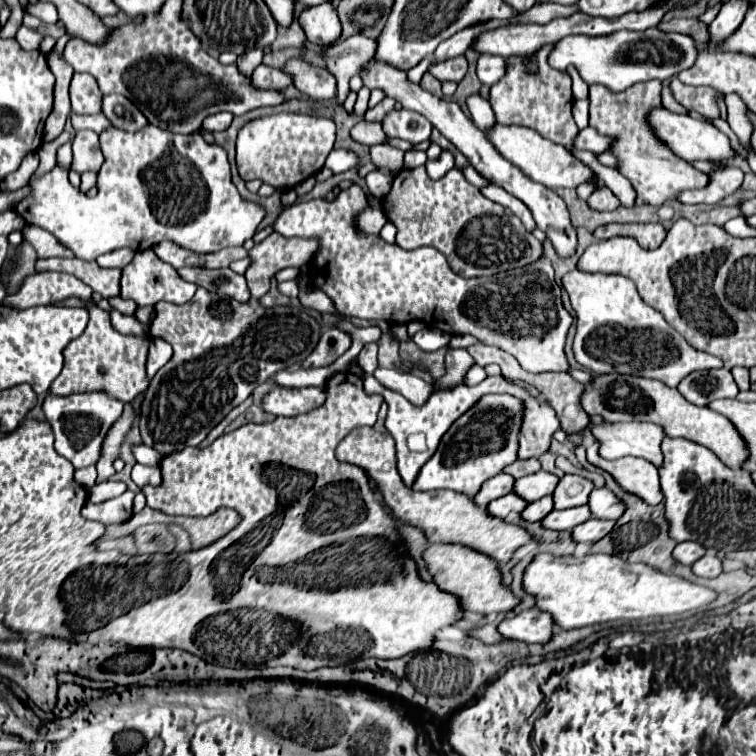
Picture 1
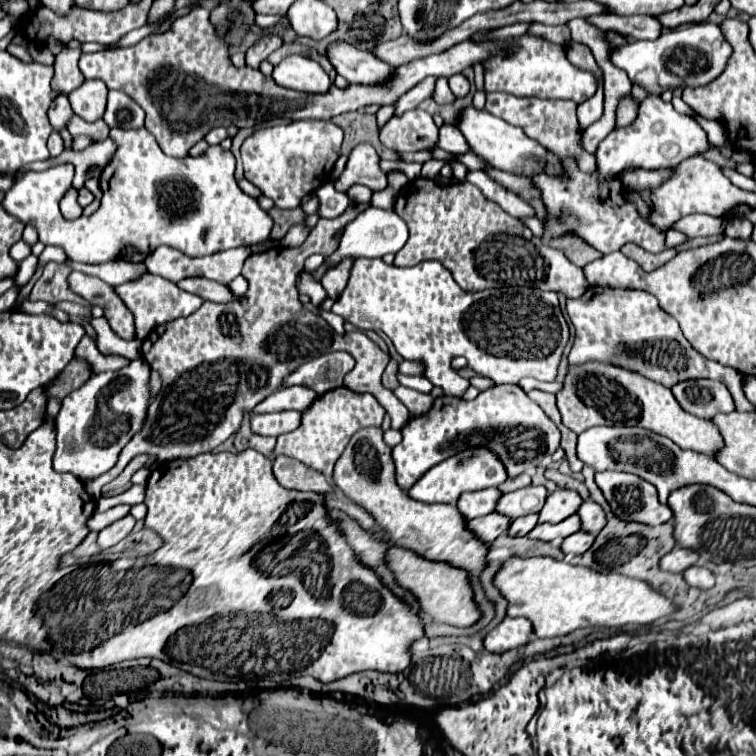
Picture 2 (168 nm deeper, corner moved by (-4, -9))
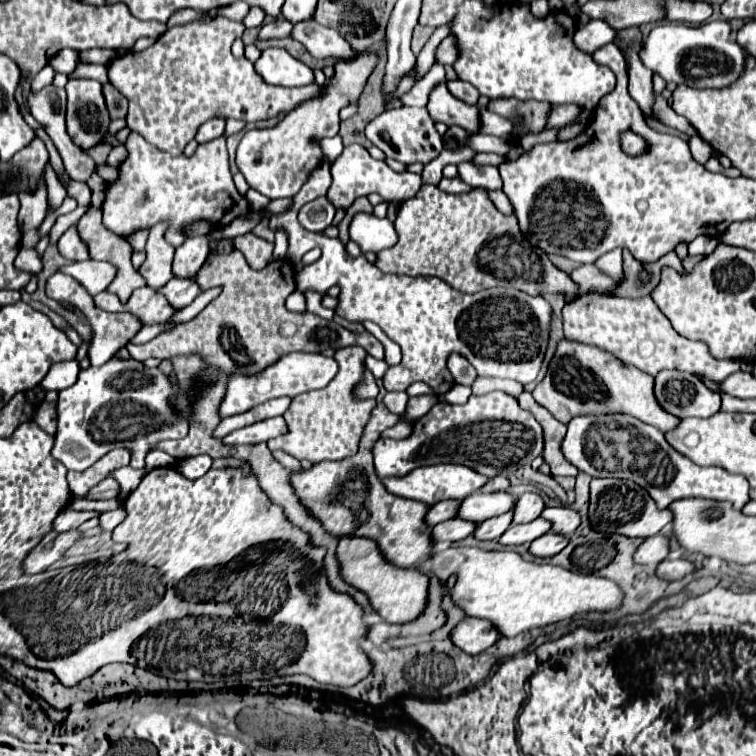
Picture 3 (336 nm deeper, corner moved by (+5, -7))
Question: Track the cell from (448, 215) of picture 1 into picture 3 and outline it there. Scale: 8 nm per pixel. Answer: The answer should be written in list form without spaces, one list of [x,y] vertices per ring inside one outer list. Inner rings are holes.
[[[424,184],[414,198],[402,202],[394,228],[398,234],[398,242],[392,248],[380,250],[374,262],[376,268],[382,270],[384,274],[436,276],[444,280],[446,284],[450,284],[452,288],[466,294],[474,294],[474,292],[496,288],[496,286],[516,288],[532,296],[546,294],[546,292],[578,294],[576,284],[572,284],[572,278],[566,272],[558,270],[550,262],[546,252],[542,252],[540,248],[532,248],[528,240],[524,240],[518,228],[516,216],[506,216],[500,210],[496,210],[496,206],[488,200],[486,192],[480,188],[468,194],[448,194],[448,192],[442,192],[438,186]]]

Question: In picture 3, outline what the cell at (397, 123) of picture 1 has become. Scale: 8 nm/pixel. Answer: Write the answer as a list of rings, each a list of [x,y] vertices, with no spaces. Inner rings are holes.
[[[398,106],[392,110],[382,112],[378,118],[374,118],[366,126],[366,136],[376,144],[386,156],[396,158],[402,164],[428,164],[442,152],[442,136],[438,134],[432,116],[428,114],[426,108],[408,108],[408,106]]]

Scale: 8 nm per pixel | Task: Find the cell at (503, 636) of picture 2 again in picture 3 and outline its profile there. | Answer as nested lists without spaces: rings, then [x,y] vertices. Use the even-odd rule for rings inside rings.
[[[464,618],[450,632],[450,640],[466,654],[480,654],[488,650],[494,644],[494,640],[500,640],[500,636],[496,636],[496,628],[492,628],[486,620]]]

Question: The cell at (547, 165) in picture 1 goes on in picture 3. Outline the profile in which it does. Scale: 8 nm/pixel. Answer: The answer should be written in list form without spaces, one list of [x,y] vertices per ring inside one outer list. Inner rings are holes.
[[[440,82],[432,88],[428,96],[428,112],[436,122],[444,122],[446,126],[460,124],[462,128],[468,128],[470,132],[480,130],[480,116],[478,116],[478,106],[470,106],[454,98],[446,82]]]

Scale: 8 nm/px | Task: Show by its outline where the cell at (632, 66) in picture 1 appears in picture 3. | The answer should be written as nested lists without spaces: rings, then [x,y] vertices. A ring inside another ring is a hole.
[[[726,20],[708,22],[702,26],[662,24],[644,38],[640,58],[658,72],[668,84],[688,84],[692,88],[728,88],[734,84],[746,66],[746,50],[730,40],[730,24]]]

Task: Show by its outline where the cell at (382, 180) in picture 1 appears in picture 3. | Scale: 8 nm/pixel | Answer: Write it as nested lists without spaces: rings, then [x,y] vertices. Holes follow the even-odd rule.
[[[360,144],[346,146],[344,152],[336,158],[336,162],[330,166],[330,174],[332,174],[332,186],[326,194],[326,198],[334,204],[334,208],[342,208],[342,210],[350,208],[356,198],[368,196],[372,192],[380,194],[388,202],[404,202],[404,200],[416,196],[416,192],[422,186],[422,180],[418,174],[394,172],[384,160],[374,160],[368,154],[368,150]]]

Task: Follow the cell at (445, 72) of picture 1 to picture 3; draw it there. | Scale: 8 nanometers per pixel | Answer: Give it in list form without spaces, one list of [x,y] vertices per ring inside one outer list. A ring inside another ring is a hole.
[[[462,80],[448,82],[448,90],[452,92],[452,96],[456,96],[458,100],[462,100],[466,104],[476,104],[478,102],[478,96],[480,96],[472,84],[462,82]]]

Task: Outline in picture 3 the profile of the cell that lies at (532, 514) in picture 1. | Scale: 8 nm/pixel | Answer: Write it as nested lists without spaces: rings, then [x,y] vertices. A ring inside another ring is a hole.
[[[512,512],[488,518],[476,526],[472,536],[476,540],[498,540],[504,534],[504,530],[510,526],[510,522],[512,522]]]

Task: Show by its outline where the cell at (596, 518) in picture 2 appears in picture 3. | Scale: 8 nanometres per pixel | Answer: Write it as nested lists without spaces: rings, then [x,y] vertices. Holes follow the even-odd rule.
[[[556,506],[556,508],[544,508],[540,514],[544,520],[552,522],[552,532],[562,536],[572,536],[576,530],[576,524],[580,524],[580,514],[572,510],[570,506]]]

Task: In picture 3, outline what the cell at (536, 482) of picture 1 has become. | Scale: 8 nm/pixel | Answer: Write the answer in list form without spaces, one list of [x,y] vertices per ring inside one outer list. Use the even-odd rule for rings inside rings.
[[[472,492],[466,496],[460,506],[458,506],[458,518],[480,524],[492,516],[500,516],[504,512],[512,510],[512,504],[516,498],[508,492],[494,492],[494,494],[482,494],[482,492]]]

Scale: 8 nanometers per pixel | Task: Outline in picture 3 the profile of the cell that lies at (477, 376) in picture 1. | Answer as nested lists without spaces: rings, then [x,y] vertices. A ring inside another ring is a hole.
[[[454,384],[446,394],[444,394],[444,402],[448,404],[464,404],[468,398],[470,398],[472,390],[468,386],[460,386],[460,384]]]

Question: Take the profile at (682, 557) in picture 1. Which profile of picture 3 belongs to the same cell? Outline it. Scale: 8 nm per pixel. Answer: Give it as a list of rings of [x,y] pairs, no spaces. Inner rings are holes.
[[[656,534],[652,538],[646,538],[634,552],[634,562],[636,564],[658,564],[668,556],[668,538],[662,534]]]

